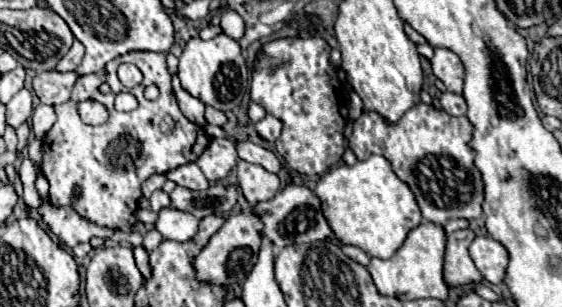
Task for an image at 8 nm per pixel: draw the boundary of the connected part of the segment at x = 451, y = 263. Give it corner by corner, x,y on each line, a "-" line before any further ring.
457,230
447,236
447,252
445,252
445,282
451,288
481,282
483,276
475,268
469,258
469,244
473,242
473,230

